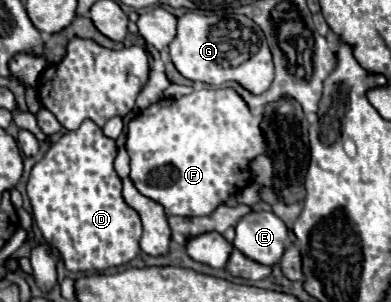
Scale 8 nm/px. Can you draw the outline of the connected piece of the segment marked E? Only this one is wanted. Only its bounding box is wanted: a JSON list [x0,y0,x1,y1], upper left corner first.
[234,212,288,266]

